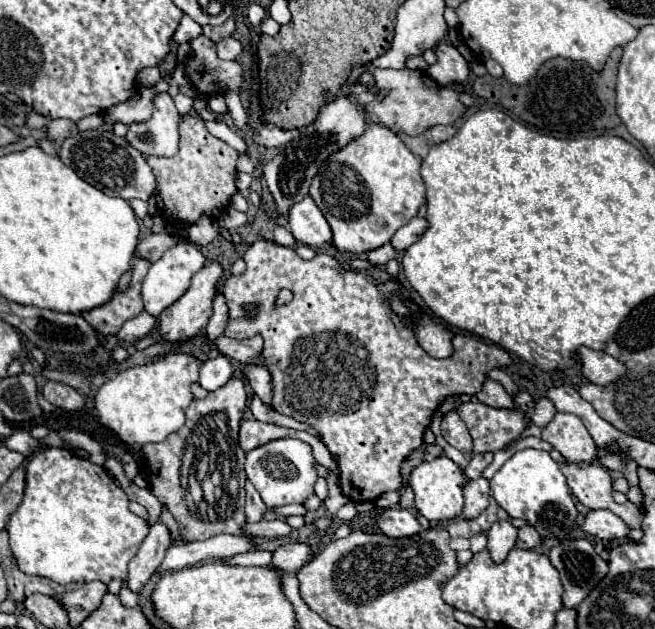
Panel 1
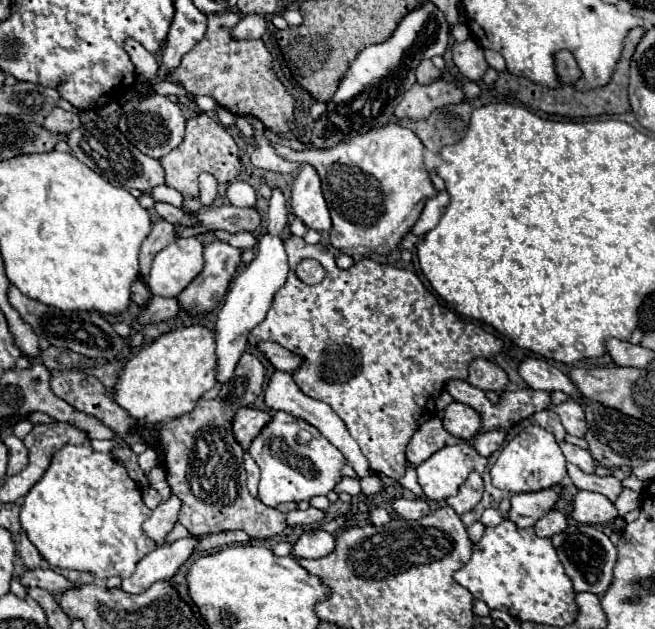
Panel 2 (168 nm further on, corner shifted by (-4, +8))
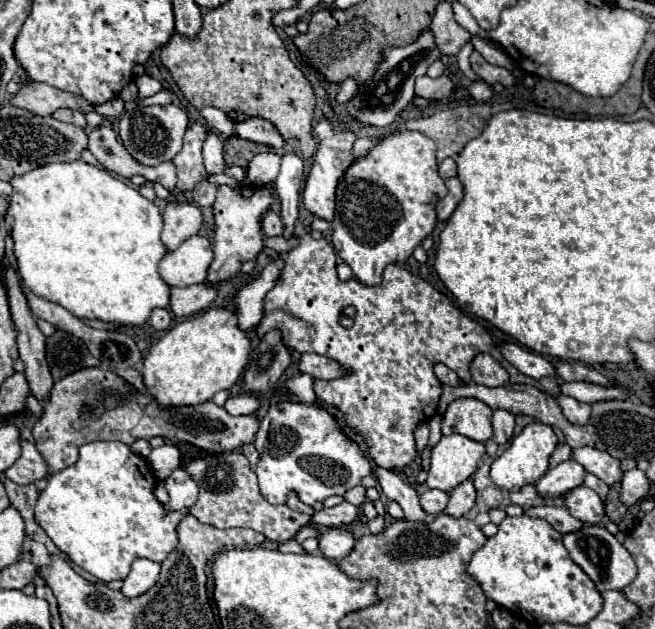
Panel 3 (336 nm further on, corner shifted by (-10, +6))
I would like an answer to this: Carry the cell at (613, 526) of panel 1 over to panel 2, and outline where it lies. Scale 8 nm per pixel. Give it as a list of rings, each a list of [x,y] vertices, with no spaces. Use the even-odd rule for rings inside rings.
[[[578,491],[572,499],[572,513],[576,521],[586,525],[604,525],[618,517],[616,507],[600,493]]]

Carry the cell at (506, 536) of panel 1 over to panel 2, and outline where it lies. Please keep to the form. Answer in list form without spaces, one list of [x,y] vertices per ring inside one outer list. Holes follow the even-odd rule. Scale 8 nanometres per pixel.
[[[554,485],[542,491],[512,495],[512,509],[508,513],[508,519],[512,519],[518,527],[532,527],[536,519],[540,519],[540,515],[548,513],[556,505],[562,489],[562,485]]]

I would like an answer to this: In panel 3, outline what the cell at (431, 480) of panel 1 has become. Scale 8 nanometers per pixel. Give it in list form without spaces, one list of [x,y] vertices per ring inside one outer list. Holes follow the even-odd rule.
[[[458,433],[442,437],[432,449],[426,485],[430,489],[450,493],[474,475],[482,455],[484,445],[478,441],[472,441]]]

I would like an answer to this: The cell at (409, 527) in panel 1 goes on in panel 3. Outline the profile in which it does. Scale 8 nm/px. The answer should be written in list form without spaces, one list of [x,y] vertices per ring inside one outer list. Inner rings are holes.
[[[430,489],[424,495],[420,495],[420,505],[430,515],[442,513],[444,507],[446,507],[446,501],[448,501],[448,493],[438,491],[438,489]]]

